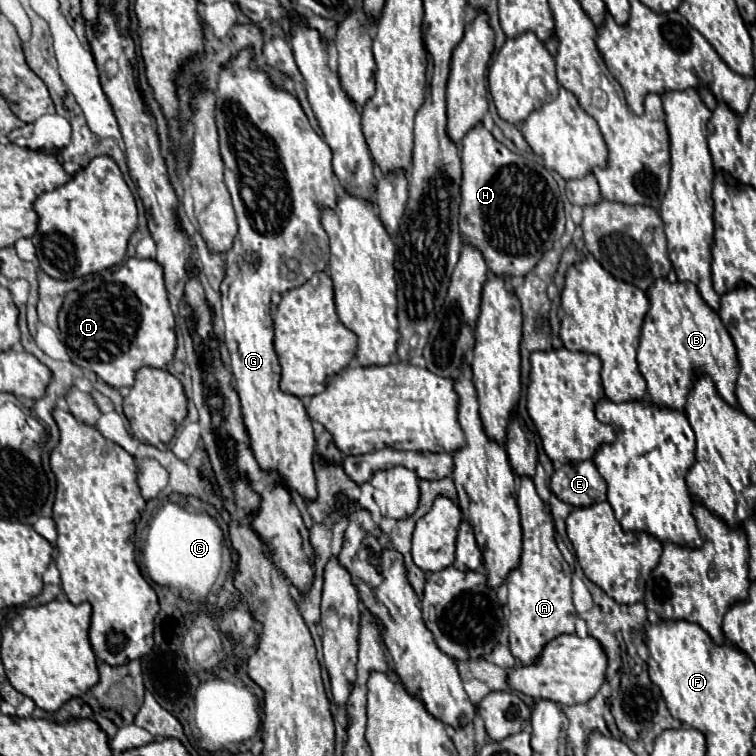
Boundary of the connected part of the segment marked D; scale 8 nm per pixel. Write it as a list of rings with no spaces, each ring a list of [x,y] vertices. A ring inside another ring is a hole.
[[[128,259],[118,269],[106,269],[94,275],[88,275],[84,283],[70,291],[64,299],[64,305],[58,315],[60,339],[66,345],[70,361],[82,369],[94,371],[110,387],[132,387],[134,375],[140,367],[166,367],[176,349],[176,321],[168,303],[168,293],[164,285],[162,269],[152,259]]]

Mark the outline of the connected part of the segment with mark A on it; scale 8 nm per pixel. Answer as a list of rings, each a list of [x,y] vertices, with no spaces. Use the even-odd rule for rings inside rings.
[[[522,477],[518,491],[522,523],[522,559],[516,573],[508,575],[509,649],[520,663],[532,663],[540,649],[558,635],[574,633],[576,609],[572,605],[572,567],[554,543],[554,523],[542,509],[542,501],[530,477]]]

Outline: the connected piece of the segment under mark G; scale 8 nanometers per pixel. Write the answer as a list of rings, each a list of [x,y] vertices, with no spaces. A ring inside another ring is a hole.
[[[244,49],[238,53],[236,59],[230,61],[230,65],[226,65],[220,73],[220,81],[218,81],[218,99],[216,99],[216,123],[218,123],[218,135],[220,135],[220,153],[222,153],[222,159],[224,159],[224,165],[226,165],[226,171],[224,171],[224,181],[226,181],[226,187],[232,195],[232,203],[234,203],[234,209],[236,209],[236,217],[238,217],[238,235],[236,235],[236,241],[234,241],[234,247],[226,253],[226,263],[228,263],[228,269],[226,269],[226,277],[222,281],[222,317],[224,317],[224,343],[226,343],[226,349],[228,349],[228,355],[230,355],[230,367],[232,367],[232,375],[236,379],[236,391],[238,391],[238,397],[240,397],[240,403],[242,403],[242,419],[244,419],[244,425],[246,425],[246,431],[248,431],[248,437],[250,437],[250,447],[252,447],[252,453],[258,461],[258,465],[264,469],[264,471],[276,471],[284,485],[292,491],[296,491],[300,497],[304,497],[306,501],[316,501],[316,477],[314,477],[314,465],[312,465],[312,457],[314,457],[314,447],[316,447],[316,439],[314,439],[314,431],[312,431],[312,421],[308,419],[306,415],[306,409],[302,405],[302,401],[298,397],[292,397],[288,393],[282,393],[278,383],[280,383],[280,363],[278,363],[278,355],[274,351],[274,343],[272,343],[272,323],[270,323],[270,297],[272,293],[284,293],[284,291],[290,291],[298,285],[302,285],[306,279],[310,279],[314,273],[318,271],[326,271],[328,269],[328,257],[330,257],[330,251],[328,251],[328,235],[322,227],[322,211],[324,209],[334,209],[336,207],[336,181],[334,181],[334,173],[332,173],[332,151],[328,147],[328,143],[316,135],[316,131],[310,127],[298,99],[286,91],[278,91],[272,81],[266,77],[266,73],[260,73],[256,69],[250,67],[250,61],[252,61],[252,51],[250,49]]]

